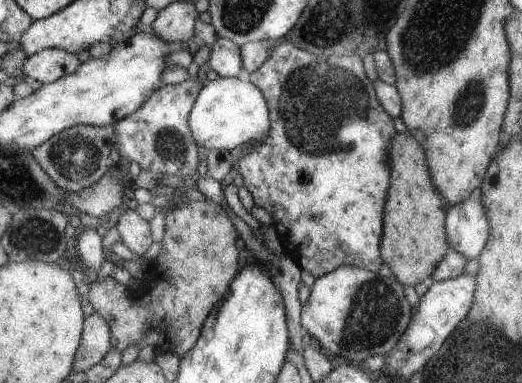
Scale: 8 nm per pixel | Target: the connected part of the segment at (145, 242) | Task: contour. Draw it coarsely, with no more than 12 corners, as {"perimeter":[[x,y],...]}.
{"perimeter":[[133,209],[117,219],[121,243],[142,256],[152,243],[148,222]]}

